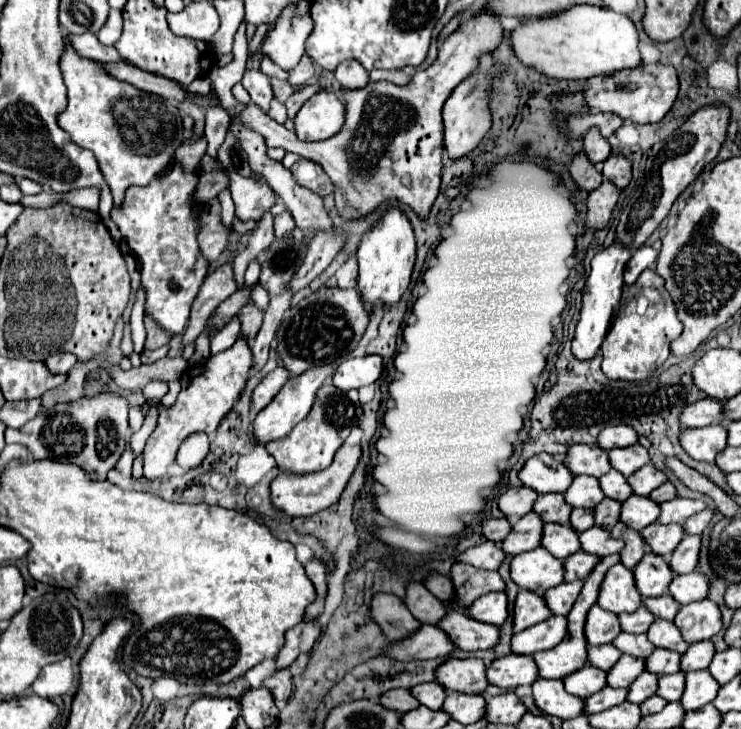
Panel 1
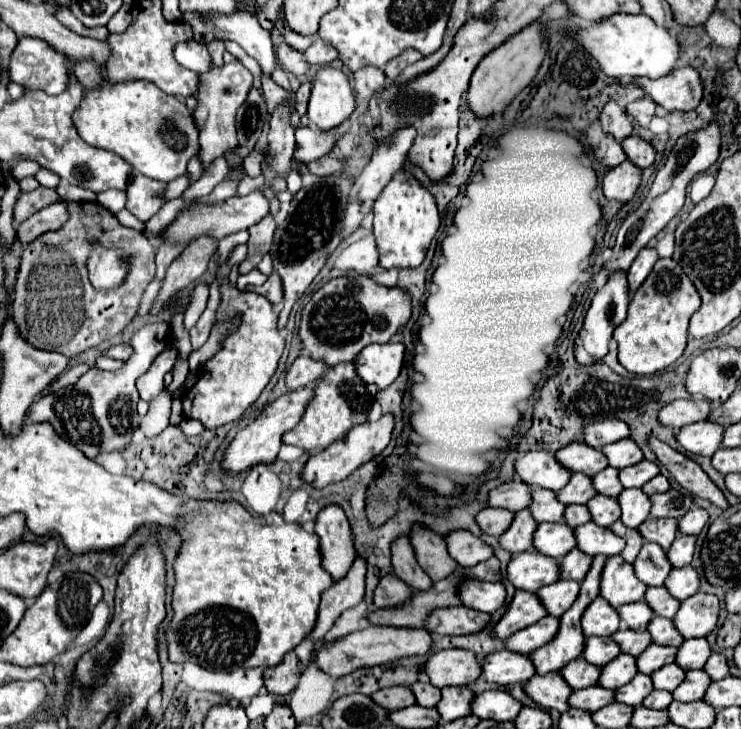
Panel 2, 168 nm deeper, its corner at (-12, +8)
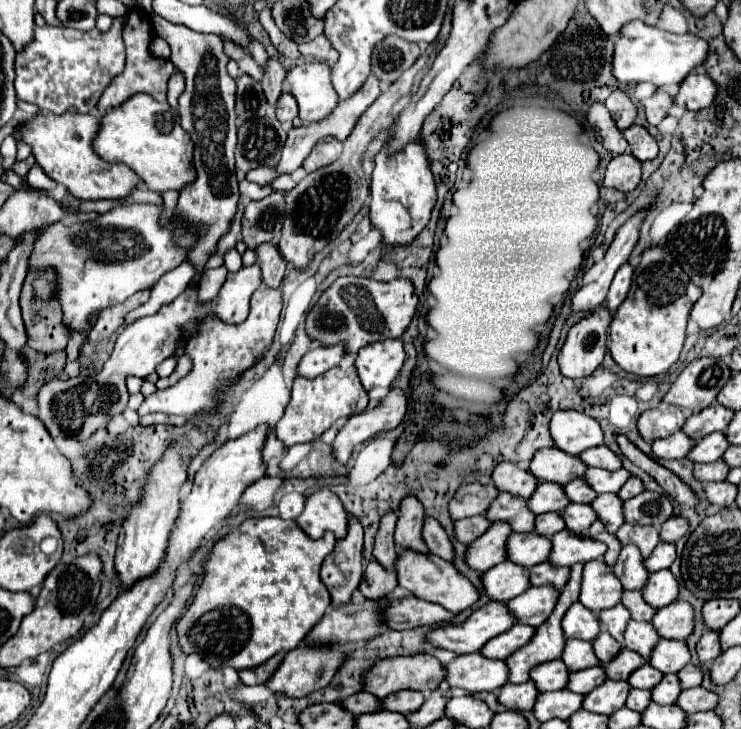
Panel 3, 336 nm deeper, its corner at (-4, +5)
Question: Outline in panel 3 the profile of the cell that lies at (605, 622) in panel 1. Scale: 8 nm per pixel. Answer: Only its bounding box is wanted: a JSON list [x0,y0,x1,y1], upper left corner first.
[562,601,600,641]

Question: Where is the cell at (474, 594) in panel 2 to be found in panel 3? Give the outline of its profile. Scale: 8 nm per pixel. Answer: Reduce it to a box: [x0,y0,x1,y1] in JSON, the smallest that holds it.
[396,549,478,613]

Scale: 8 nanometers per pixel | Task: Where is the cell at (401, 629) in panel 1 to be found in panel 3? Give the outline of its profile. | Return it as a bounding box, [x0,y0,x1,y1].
[360,561,398,601]

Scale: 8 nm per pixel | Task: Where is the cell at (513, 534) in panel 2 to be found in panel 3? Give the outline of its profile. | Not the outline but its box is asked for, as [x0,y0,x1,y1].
[464,525,508,571]

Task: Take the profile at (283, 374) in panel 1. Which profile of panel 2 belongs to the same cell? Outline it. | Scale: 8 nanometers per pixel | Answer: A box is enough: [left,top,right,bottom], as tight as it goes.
[286,356,326,390]

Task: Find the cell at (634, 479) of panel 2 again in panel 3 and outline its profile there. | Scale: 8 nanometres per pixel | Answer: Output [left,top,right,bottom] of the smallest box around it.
[584,469,630,493]

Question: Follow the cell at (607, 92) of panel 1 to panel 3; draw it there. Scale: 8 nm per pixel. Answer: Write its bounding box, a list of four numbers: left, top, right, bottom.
[676,73,718,111]

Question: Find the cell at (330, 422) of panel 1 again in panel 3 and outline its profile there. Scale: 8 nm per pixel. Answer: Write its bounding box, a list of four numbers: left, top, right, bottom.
[276,365,368,447]

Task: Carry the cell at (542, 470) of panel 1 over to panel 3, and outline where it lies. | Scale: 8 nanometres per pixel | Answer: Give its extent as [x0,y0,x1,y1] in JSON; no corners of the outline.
[492,463,536,497]

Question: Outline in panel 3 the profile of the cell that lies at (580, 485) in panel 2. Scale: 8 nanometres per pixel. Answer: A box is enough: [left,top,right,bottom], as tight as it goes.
[526,483,570,513]

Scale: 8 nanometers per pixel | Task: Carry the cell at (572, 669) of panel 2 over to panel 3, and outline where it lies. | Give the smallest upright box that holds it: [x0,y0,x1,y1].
[530,659,568,691]

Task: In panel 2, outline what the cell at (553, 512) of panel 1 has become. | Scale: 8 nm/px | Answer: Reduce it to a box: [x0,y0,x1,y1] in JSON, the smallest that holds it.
[530,486,566,522]

